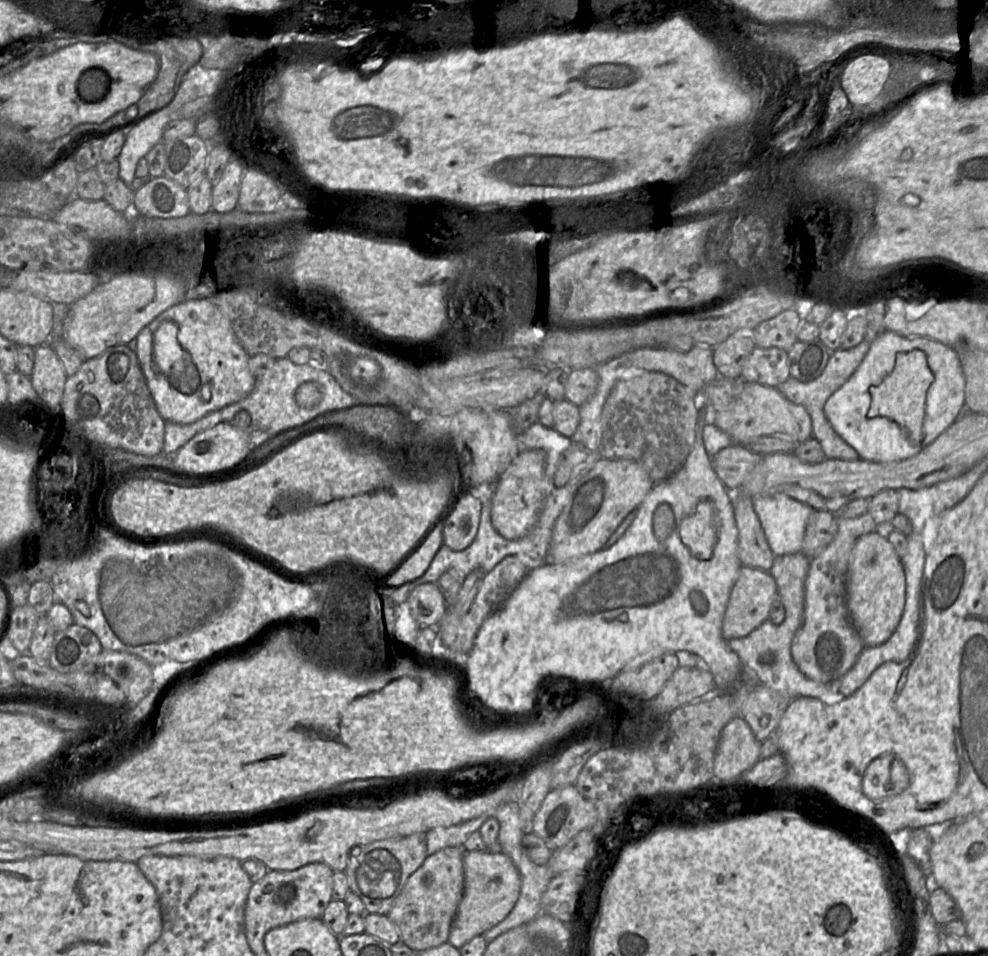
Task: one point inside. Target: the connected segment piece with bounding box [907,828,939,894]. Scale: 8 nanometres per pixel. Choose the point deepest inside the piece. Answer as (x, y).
(920, 842)

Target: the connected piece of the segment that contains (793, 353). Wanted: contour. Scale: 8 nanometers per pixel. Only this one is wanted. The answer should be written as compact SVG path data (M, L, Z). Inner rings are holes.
M820 339L797 341L787 352L789 376L800 382L811 382L821 375L831 352Z

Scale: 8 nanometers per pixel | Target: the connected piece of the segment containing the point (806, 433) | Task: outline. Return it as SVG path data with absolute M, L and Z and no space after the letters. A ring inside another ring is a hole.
M743 383L743 390L731 408L712 412L711 422L730 436L734 444L747 446L754 439L768 435L785 435L803 443L812 437L812 423L807 411L787 400L777 388L757 383Z

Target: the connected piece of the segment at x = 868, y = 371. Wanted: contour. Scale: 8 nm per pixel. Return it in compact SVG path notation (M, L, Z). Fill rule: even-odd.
M886 330L870 345L859 367L824 405L824 414L835 432L859 455L875 463L910 458L932 443L965 411L965 376L957 352L927 337L906 337Z

